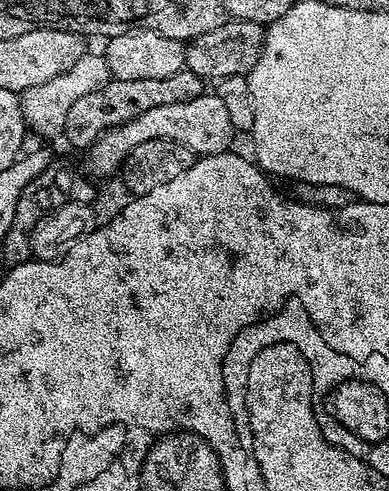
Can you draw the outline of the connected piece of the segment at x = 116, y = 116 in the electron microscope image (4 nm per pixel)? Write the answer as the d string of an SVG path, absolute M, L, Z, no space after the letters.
M182 70L174 77L162 77L159 81L122 81L109 78L94 93L86 93L66 113L66 125L62 132L63 138L68 138L72 147L86 149L103 131L122 125L142 113L146 109L158 109L158 105L178 105L182 101L194 101L194 97L205 94L205 80L194 73Z

